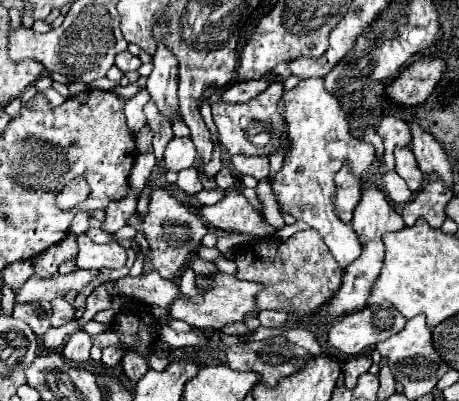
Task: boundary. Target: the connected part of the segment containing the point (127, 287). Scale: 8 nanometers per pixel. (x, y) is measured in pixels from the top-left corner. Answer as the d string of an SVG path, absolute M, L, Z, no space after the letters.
M148 272L148 274L140 274L136 278L122 278L116 282L106 282L104 284L108 290L110 288L118 288L122 292L122 296L126 298L134 298L140 300L144 304L154 304L160 308L170 308L170 304L174 300L180 298L180 290L178 284L160 278L156 272Z

